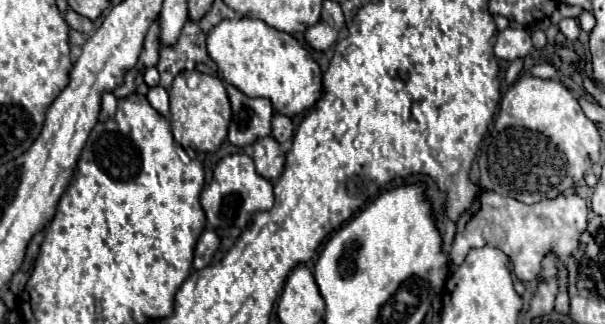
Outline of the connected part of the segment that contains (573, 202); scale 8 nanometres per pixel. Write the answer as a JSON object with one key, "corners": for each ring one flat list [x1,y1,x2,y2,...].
{"corners":[[482,191,482,193,476,197,474,205,472,205,472,215,470,215,470,219,464,221,464,225,458,221,458,231,456,231,452,249,450,249,450,261,452,261,454,267,458,267,458,265,464,261,464,257,466,257,466,253,468,253,470,249,490,245,490,247,502,249,502,251,510,257,510,261,512,261,512,265,514,265,514,273,516,273,516,277,518,277,520,281,536,281,536,279,540,279,540,275,542,275,542,259,544,259,546,255,552,253,552,255,556,255,562,263,568,261,570,253,578,247,578,237,580,237,580,233,586,229,586,225,588,225,588,205,586,205,586,201,584,201,580,195,576,195,576,193,558,195,556,199,544,199,544,201,536,203,536,205,524,205,524,203,512,199,512,197,502,197,502,195,494,193,494,191]]}

